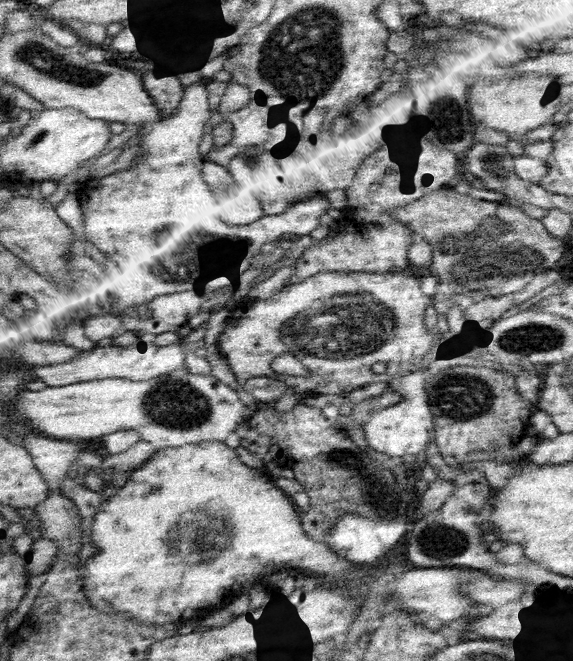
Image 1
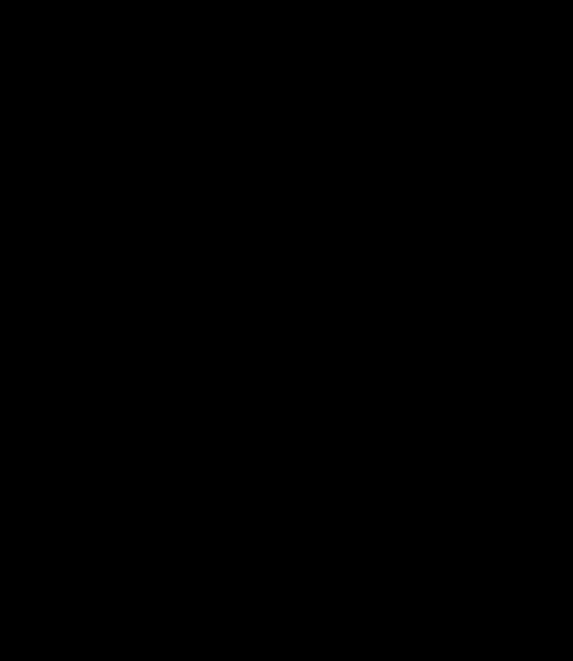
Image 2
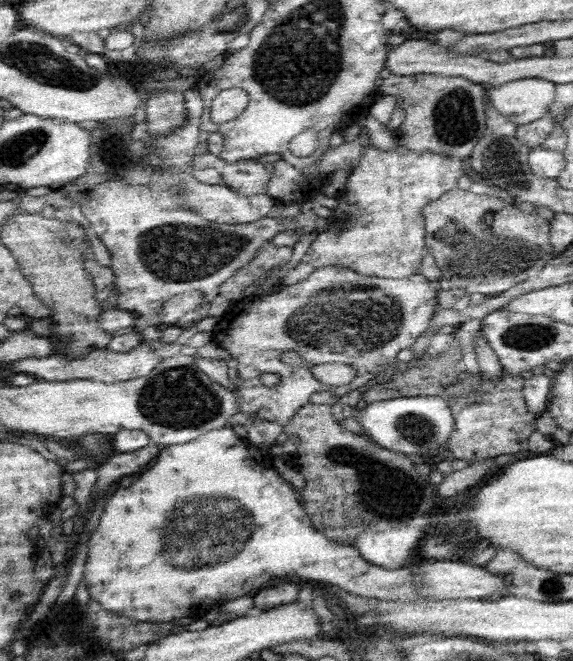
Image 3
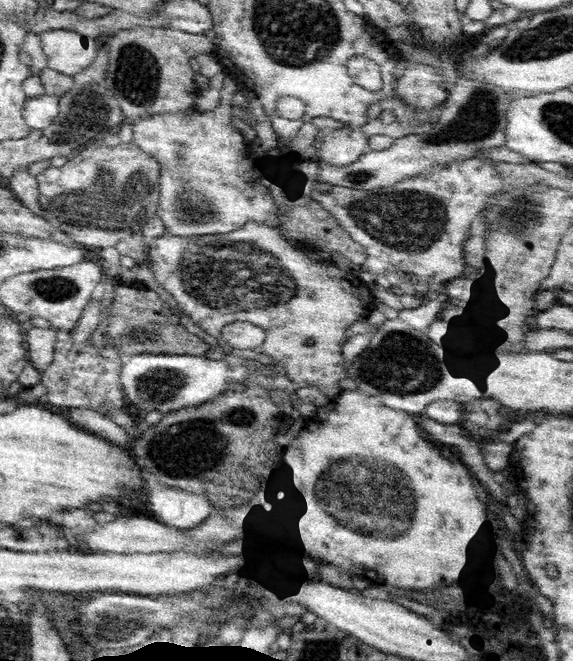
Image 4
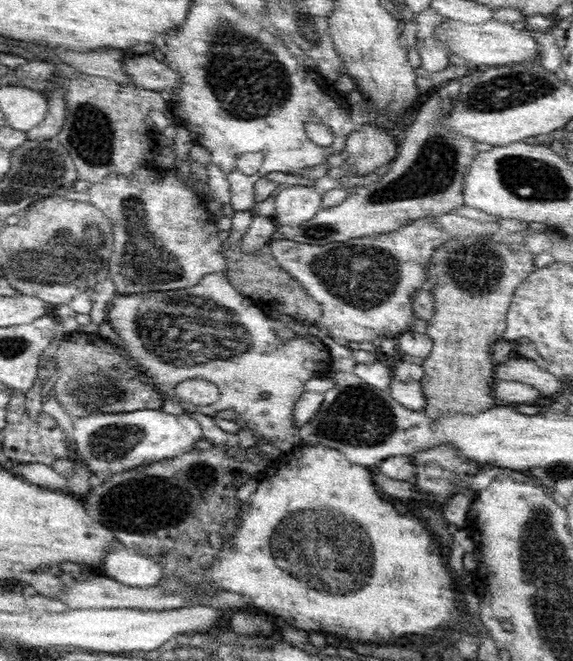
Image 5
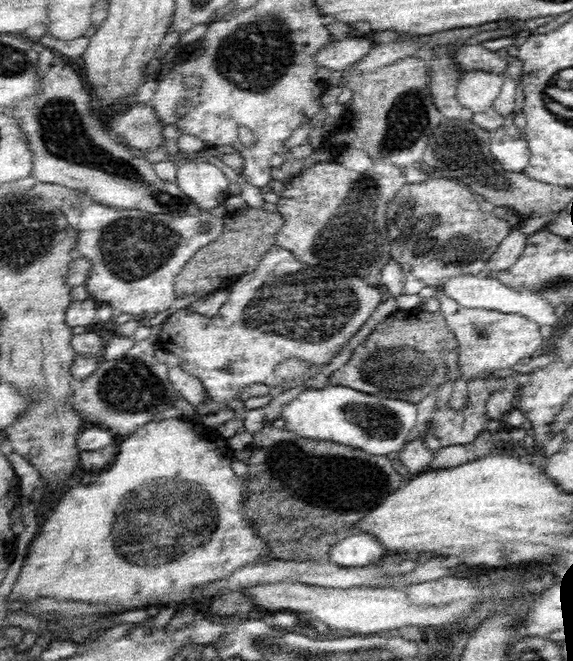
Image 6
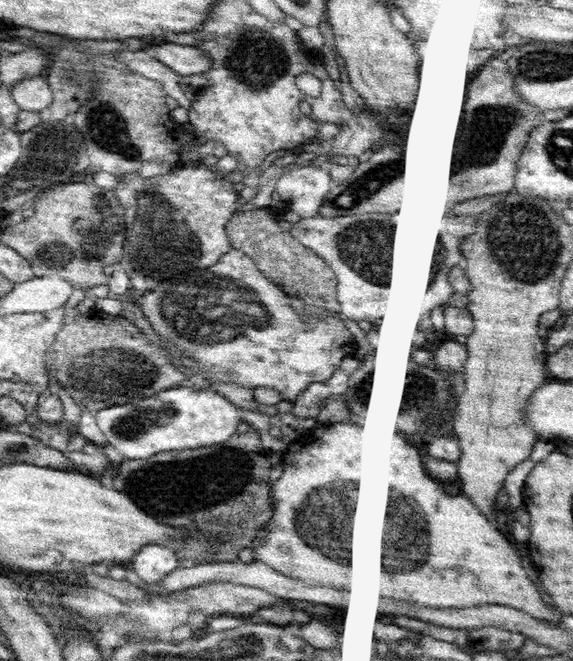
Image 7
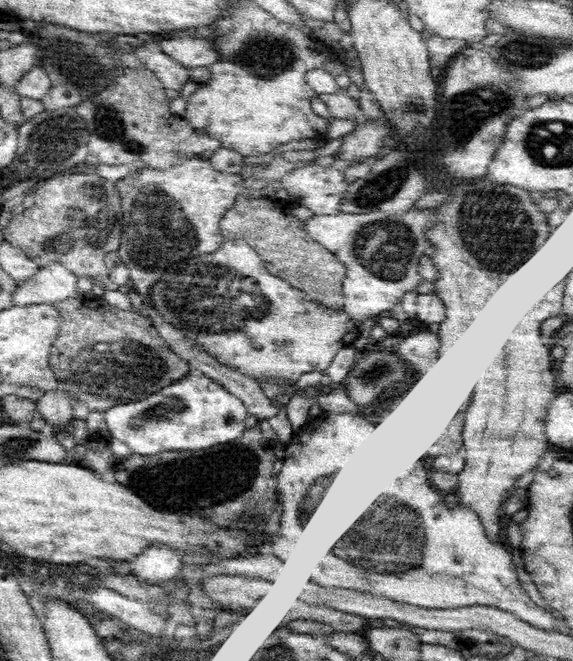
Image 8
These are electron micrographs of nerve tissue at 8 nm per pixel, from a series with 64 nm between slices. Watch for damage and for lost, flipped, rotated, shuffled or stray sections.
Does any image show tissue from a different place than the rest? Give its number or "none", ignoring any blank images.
none

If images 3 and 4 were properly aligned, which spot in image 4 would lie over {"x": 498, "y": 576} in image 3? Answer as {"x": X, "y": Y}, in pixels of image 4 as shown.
{"x": 72, "y": 529}

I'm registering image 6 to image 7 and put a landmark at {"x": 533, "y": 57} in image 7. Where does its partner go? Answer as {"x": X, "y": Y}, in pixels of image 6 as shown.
{"x": 5, "y": 49}

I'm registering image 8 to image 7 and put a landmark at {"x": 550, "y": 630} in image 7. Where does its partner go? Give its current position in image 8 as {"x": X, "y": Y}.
{"x": 538, "y": 634}

